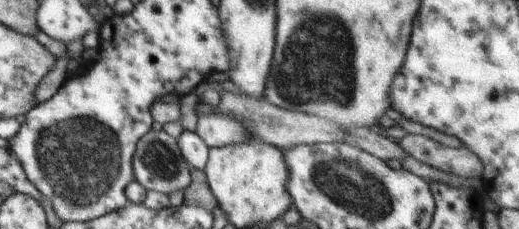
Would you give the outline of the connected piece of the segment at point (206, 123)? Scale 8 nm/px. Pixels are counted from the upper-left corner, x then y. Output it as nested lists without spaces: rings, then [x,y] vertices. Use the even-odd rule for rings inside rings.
[[[198,116],[196,134],[207,144],[208,148],[220,148],[227,144],[241,143],[255,138],[240,122],[229,116]]]

